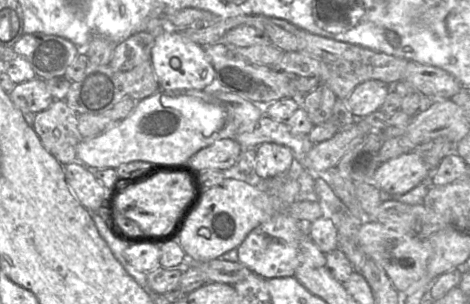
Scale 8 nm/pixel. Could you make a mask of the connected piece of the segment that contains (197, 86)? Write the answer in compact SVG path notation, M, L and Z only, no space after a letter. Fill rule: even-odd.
M166 30L155 36L150 61L161 91L202 91L214 86L215 70L204 48L176 31Z

